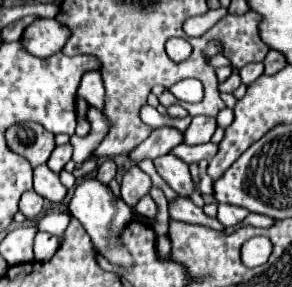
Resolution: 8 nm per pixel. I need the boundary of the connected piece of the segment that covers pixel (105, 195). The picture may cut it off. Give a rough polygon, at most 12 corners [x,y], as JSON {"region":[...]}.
{"region":[[94,177],[68,205],[94,247],[130,267],[118,241],[132,207]]}

